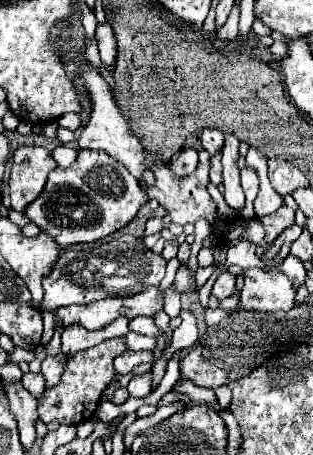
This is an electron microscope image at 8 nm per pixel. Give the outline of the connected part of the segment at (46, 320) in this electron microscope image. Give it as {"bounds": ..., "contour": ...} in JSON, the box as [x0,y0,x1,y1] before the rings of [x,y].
{"bounds":[41,311,55,345],"contour":[[[45,311],[42,313],[44,332],[42,334],[41,343],[47,345],[54,333],[54,319],[55,313],[53,311]]]}

